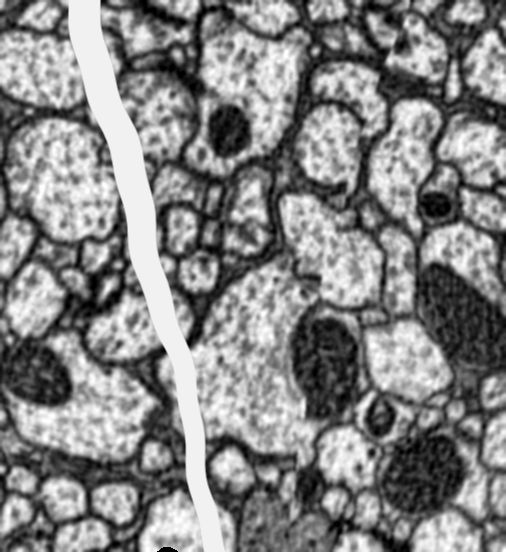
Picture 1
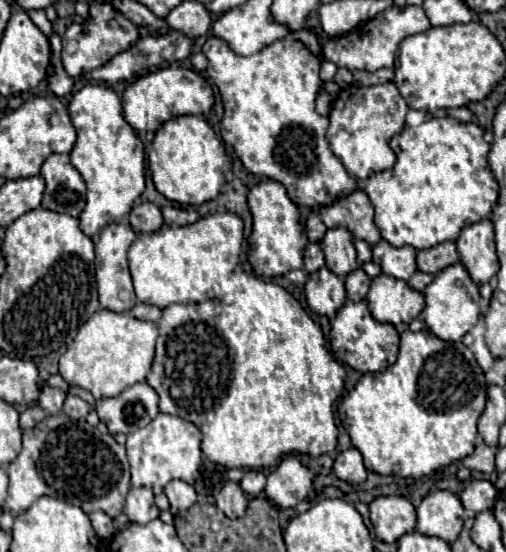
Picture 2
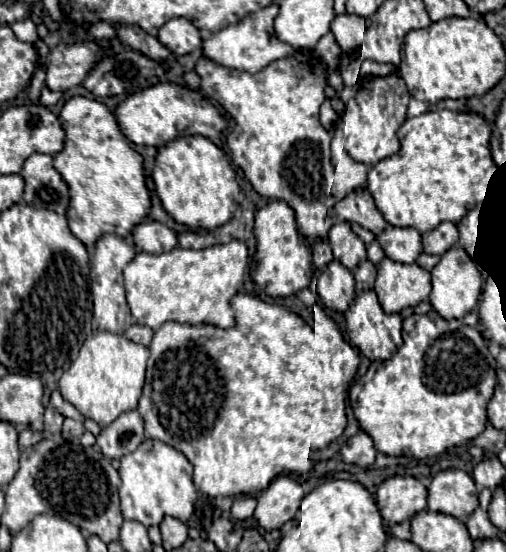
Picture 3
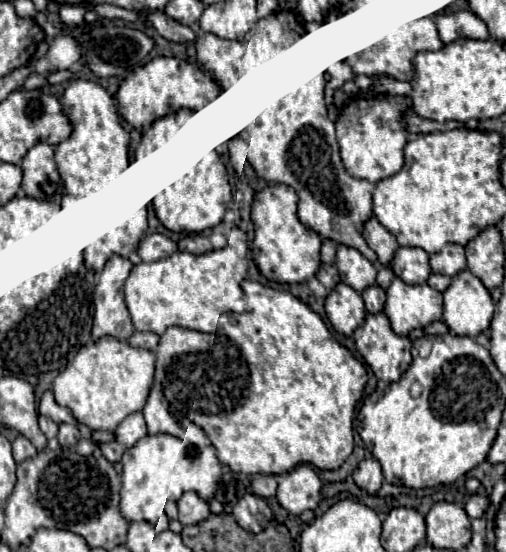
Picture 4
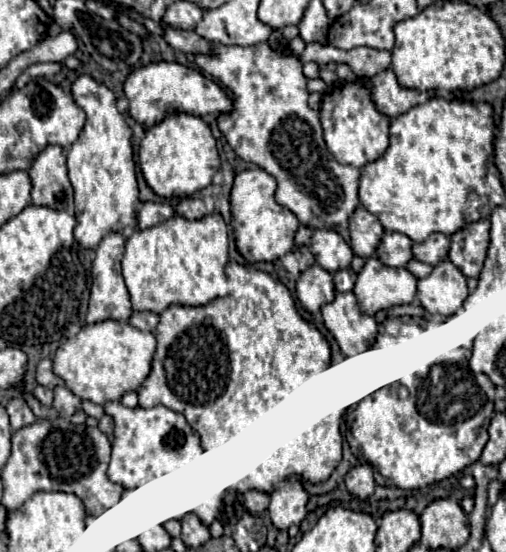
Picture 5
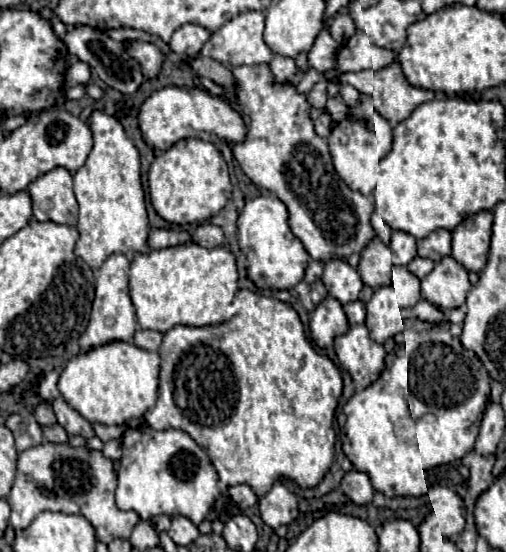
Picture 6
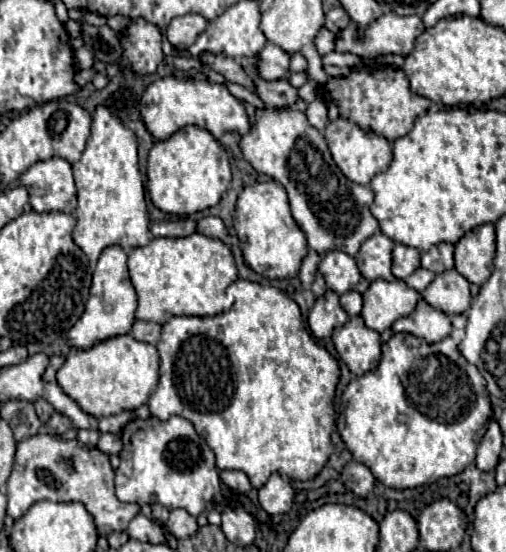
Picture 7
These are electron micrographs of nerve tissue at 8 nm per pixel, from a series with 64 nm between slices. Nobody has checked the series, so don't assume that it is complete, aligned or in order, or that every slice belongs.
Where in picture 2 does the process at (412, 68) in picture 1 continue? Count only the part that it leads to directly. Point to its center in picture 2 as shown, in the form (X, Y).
(107, 33)

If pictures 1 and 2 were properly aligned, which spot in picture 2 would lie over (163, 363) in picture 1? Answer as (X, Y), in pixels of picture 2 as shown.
(335, 371)

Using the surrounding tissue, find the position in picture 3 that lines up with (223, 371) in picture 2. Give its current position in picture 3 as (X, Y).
(211, 394)

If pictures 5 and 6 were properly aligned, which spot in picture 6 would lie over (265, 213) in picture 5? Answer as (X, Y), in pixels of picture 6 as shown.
(277, 241)

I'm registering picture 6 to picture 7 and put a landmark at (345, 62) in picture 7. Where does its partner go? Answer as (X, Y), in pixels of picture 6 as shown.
(347, 74)

